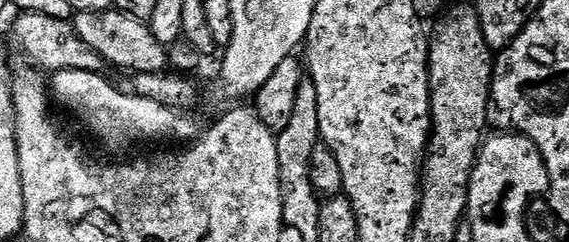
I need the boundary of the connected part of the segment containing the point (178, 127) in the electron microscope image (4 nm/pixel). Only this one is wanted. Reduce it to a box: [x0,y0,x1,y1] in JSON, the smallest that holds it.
[52,69,200,149]

